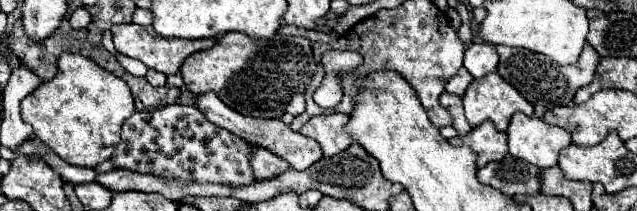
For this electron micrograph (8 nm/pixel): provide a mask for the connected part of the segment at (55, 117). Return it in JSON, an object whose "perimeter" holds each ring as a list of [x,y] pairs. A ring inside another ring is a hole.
{"perimeter":[[[70,52],[60,54],[56,76],[22,100],[22,120],[34,128],[34,134],[64,162],[84,168],[94,168],[112,156],[112,146],[120,142],[120,128],[132,114],[130,88],[90,58]]]}

